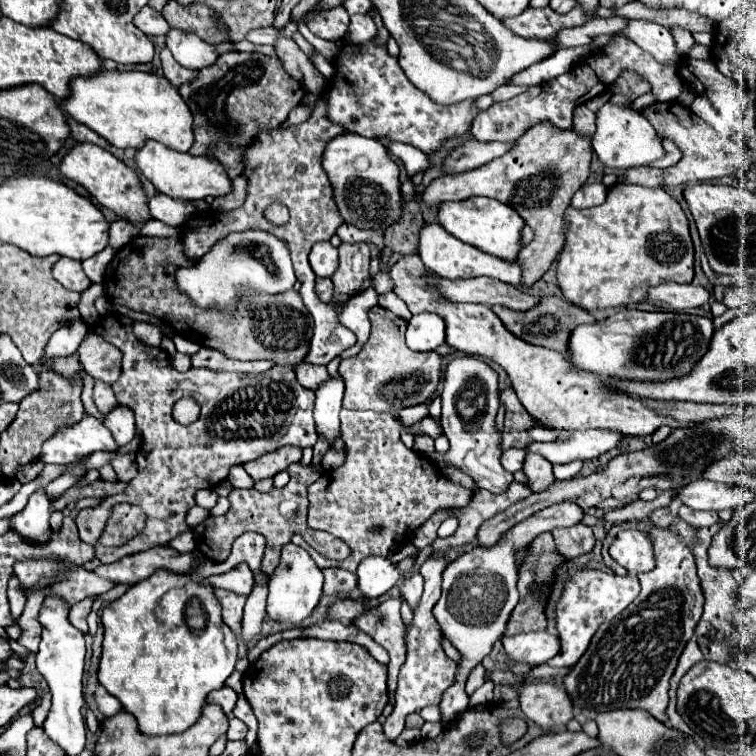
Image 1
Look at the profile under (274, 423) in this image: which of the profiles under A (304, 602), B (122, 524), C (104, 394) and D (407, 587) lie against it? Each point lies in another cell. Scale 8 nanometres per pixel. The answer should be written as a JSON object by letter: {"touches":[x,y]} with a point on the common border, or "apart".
{"A":"apart","B":{"touches":[109,519]},"C":{"touches":[115,395]},"D":"apart"}

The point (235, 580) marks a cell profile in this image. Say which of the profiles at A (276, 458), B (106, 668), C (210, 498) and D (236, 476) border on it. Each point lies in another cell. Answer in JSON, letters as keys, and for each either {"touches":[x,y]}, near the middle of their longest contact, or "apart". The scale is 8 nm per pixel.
{"A":"apart","B":{"touches":[202,584]},"C":"apart","D":"apart"}

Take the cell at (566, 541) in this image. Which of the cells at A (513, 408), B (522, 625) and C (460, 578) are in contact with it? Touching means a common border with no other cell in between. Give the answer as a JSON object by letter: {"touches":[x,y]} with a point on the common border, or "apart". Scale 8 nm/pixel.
{"A":"apart","B":{"touches":[557,547]},"C":{"touches":[566,526]}}

